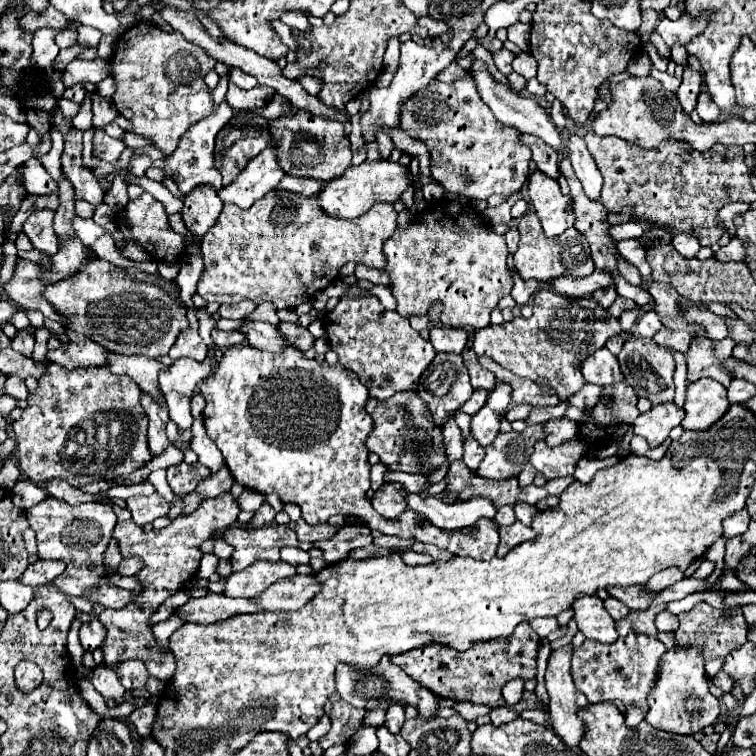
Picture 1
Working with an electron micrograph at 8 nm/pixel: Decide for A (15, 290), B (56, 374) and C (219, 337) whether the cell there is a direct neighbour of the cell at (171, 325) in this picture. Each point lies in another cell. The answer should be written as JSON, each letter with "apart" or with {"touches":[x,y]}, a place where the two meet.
{"A":{"touches":[54,306]},"B":"apart","C":"apart"}

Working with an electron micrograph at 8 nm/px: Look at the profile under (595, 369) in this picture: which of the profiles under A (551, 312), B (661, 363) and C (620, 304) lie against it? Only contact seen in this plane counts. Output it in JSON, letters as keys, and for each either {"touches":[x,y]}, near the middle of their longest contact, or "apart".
{"A":{"touches":[584,360]},"B":{"touches":[620,368]},"C":"apart"}

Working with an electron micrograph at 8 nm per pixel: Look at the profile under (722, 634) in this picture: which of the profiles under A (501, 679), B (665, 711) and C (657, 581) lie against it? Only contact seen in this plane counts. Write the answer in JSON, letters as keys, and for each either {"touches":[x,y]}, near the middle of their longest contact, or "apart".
{"A":"apart","B":{"touches":[702,657]},"C":"apart"}

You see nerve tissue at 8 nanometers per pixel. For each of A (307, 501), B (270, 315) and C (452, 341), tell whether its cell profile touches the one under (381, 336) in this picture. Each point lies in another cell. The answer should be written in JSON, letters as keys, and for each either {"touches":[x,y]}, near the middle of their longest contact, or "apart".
{"A":{"touches":[357,377]},"B":"apart","C":{"touches":[432,346]}}

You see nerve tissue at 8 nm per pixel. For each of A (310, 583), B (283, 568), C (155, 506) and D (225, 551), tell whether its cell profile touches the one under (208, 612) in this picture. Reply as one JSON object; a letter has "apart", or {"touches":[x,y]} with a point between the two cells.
{"A":{"touches":[259,604]},"B":{"touches":[237,597]},"C":"apart","D":"apart"}

